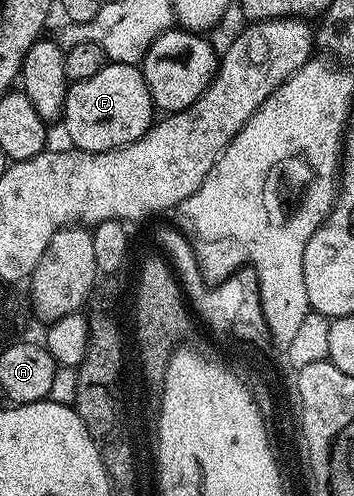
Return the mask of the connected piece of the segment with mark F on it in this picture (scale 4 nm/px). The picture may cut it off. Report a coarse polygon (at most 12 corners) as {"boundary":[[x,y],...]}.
{"boundary":[[105,62],[68,88],[77,151],[117,151],[153,122],[137,64]]}

